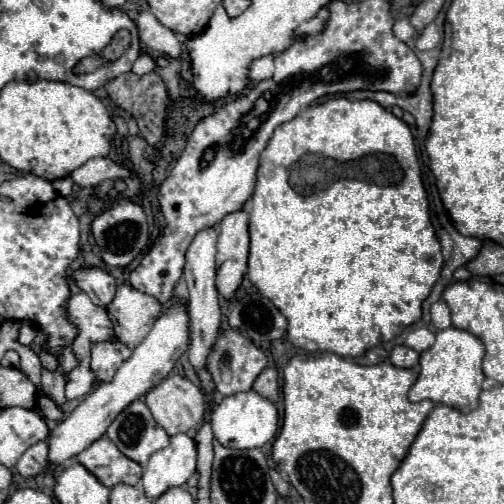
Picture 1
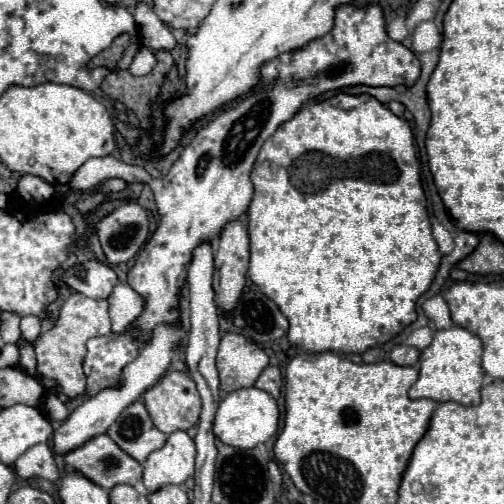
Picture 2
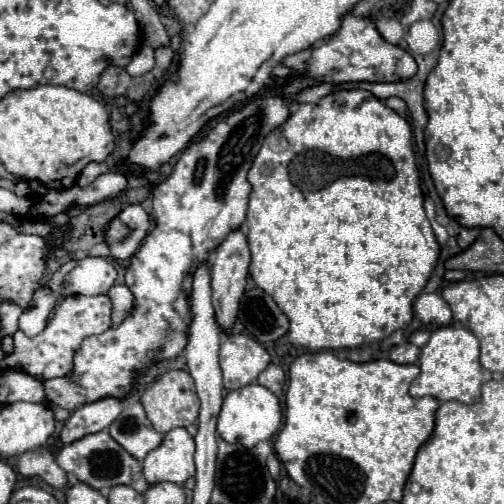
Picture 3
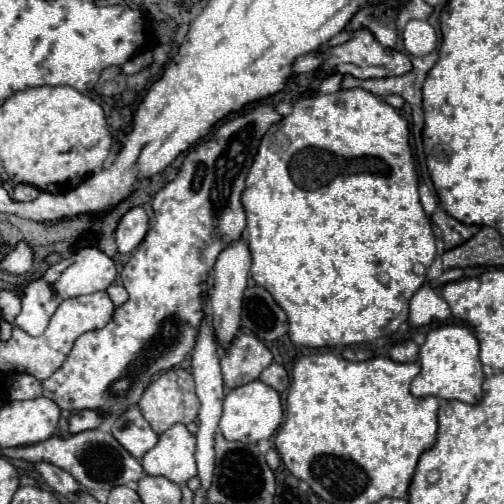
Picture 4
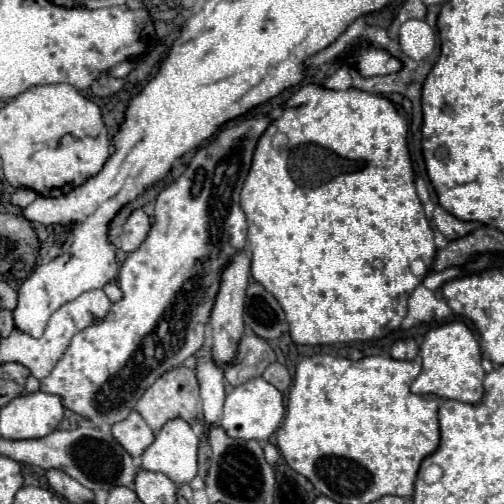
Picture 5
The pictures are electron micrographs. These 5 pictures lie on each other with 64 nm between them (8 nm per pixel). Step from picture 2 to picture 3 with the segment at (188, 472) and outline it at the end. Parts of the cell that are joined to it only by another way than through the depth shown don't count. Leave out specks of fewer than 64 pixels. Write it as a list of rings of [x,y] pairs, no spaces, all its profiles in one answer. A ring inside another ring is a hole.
[[[186,428],[170,430],[162,444],[152,450],[142,466],[146,484],[158,482],[174,482],[184,484],[188,478],[194,476],[194,444],[192,436]]]

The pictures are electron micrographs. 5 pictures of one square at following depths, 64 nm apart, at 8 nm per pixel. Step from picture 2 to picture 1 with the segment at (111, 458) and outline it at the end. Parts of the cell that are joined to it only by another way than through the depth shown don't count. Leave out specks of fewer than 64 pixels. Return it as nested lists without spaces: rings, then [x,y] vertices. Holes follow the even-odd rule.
[[[106,436],[78,454],[78,460],[108,488],[116,484],[134,486],[142,478],[142,466],[126,458]]]

